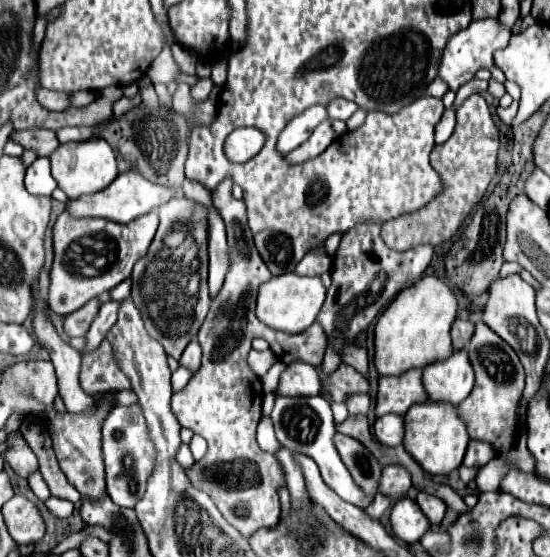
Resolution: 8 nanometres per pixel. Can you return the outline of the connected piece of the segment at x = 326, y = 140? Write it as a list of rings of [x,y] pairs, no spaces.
[[[323,121],[303,145],[299,145],[295,151],[291,151],[287,155],[287,159],[291,163],[301,163],[301,161],[313,159],[313,157],[321,155],[333,143],[333,139],[335,139],[335,131],[331,127],[331,121]]]

